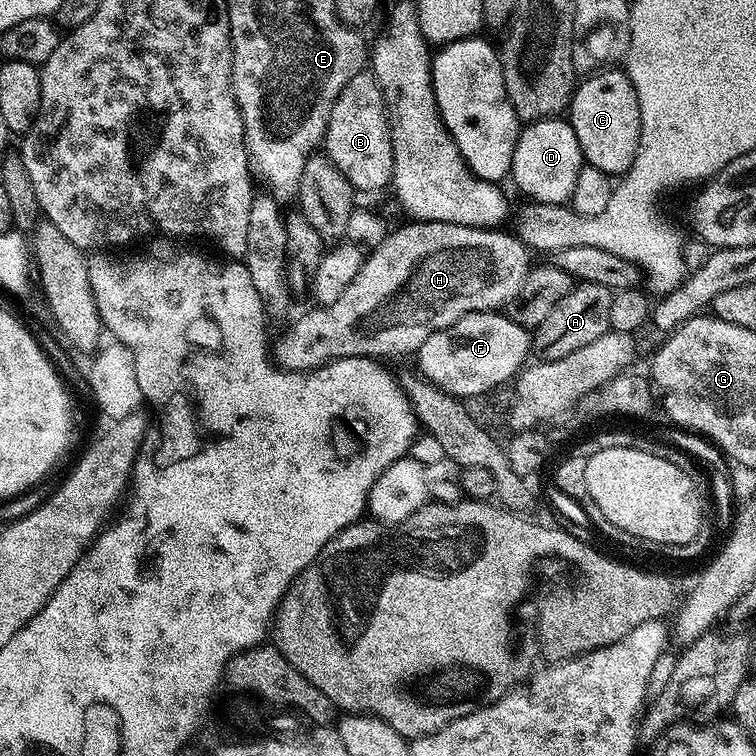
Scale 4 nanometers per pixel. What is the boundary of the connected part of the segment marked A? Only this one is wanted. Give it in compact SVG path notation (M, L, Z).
M577 283L550 314L531 333L530 348L536 352L541 361L566 358L566 354L574 354L574 350L582 350L582 346L590 346L594 338L602 338L610 330L610 302L612 291L606 286L597 284Z

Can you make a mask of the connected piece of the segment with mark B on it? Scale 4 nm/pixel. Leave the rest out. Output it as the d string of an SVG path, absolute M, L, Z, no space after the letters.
M365 70L354 74L338 94L330 110L328 129L324 132L323 151L334 166L360 192L376 192L392 183L392 129L388 126L388 105L376 77Z

